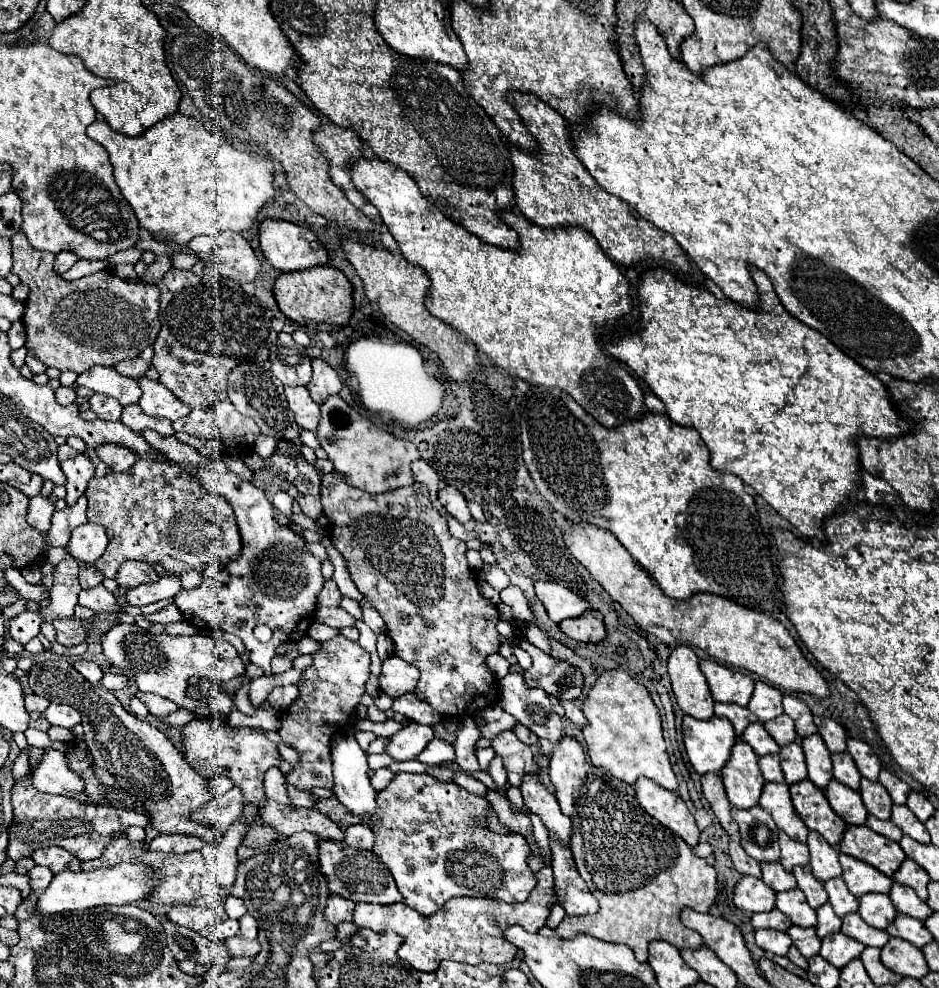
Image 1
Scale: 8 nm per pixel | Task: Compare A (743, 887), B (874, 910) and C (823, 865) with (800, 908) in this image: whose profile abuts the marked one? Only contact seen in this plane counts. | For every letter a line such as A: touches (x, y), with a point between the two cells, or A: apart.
A: touches (774, 899)
B: apart
C: apart

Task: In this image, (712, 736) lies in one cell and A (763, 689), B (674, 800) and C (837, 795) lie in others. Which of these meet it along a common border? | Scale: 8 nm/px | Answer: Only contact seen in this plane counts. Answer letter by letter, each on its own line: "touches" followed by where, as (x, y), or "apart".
A: apart
B: apart
C: apart

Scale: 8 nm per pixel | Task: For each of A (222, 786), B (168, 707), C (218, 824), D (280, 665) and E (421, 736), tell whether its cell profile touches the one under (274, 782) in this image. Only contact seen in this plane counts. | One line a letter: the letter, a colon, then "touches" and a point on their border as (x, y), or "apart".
A: apart
B: apart
C: apart
D: apart
E: apart

